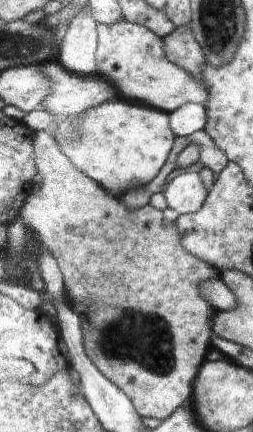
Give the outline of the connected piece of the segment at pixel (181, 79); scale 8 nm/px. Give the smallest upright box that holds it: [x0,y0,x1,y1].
[94,20,209,113]

